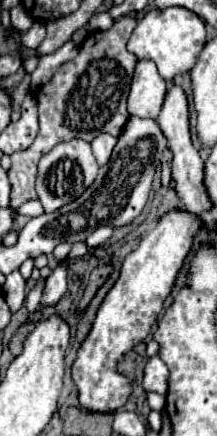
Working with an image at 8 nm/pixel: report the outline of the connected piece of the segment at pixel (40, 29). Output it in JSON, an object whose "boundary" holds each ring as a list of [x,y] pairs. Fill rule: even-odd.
{"boundary":[[[38,21],[32,25],[32,29],[28,29],[28,33],[20,33],[22,43],[28,49],[38,49],[44,35],[46,35],[46,27],[44,27],[44,23],[38,23]]]}

